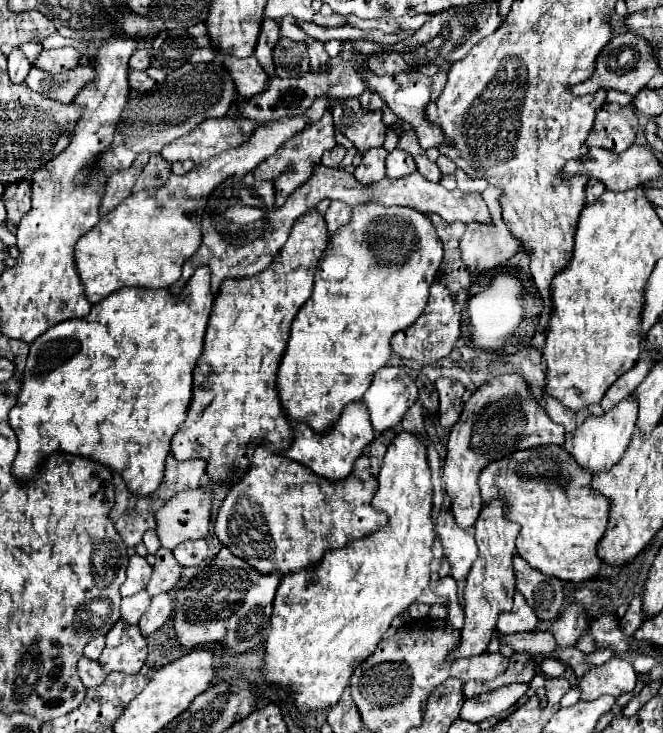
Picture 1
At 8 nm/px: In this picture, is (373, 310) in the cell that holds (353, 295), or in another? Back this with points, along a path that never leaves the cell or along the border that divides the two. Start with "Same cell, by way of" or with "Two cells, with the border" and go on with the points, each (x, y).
Same cell, by way of (366, 305)

